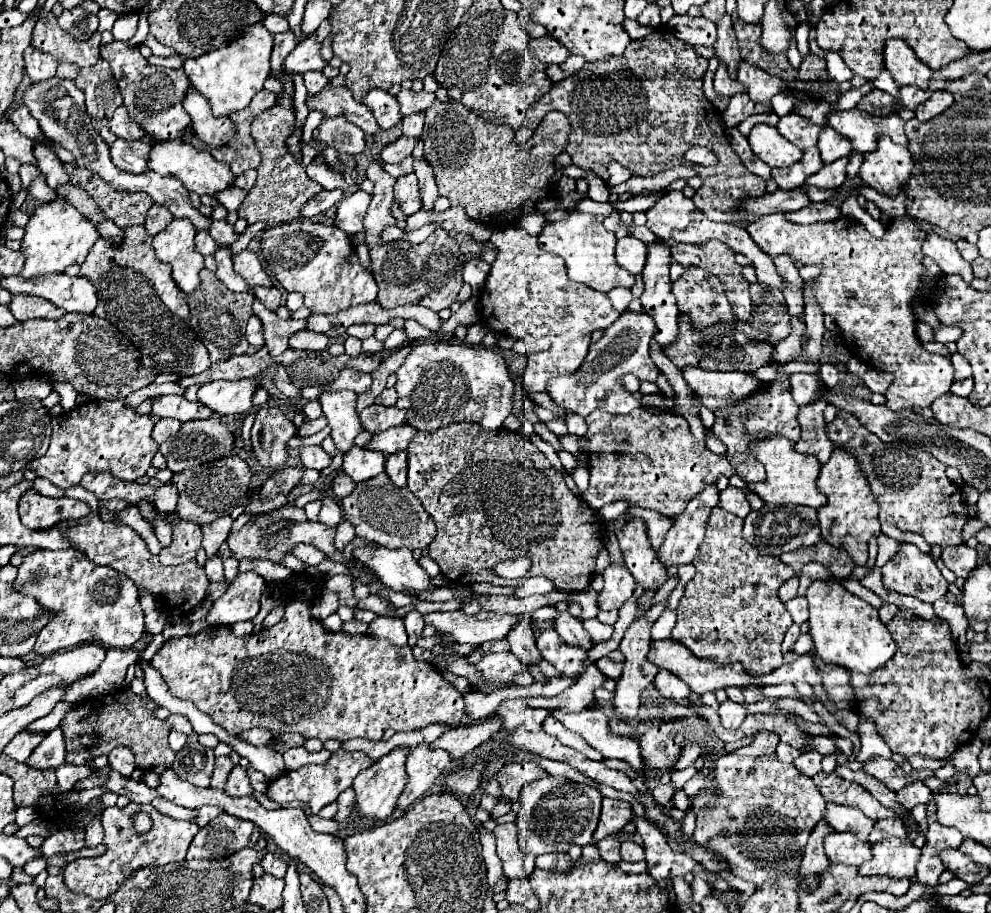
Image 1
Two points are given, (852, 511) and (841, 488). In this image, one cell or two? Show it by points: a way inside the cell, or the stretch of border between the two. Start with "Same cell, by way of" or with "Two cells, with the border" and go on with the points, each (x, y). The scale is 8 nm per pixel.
Same cell, by way of (850, 494)

